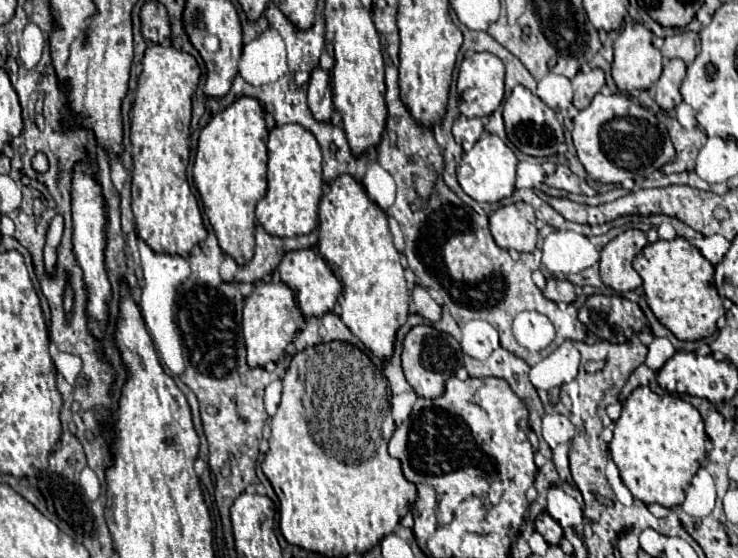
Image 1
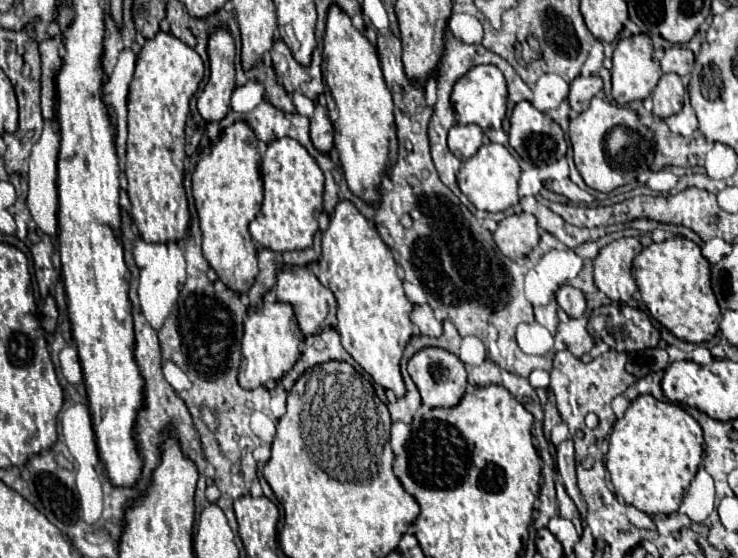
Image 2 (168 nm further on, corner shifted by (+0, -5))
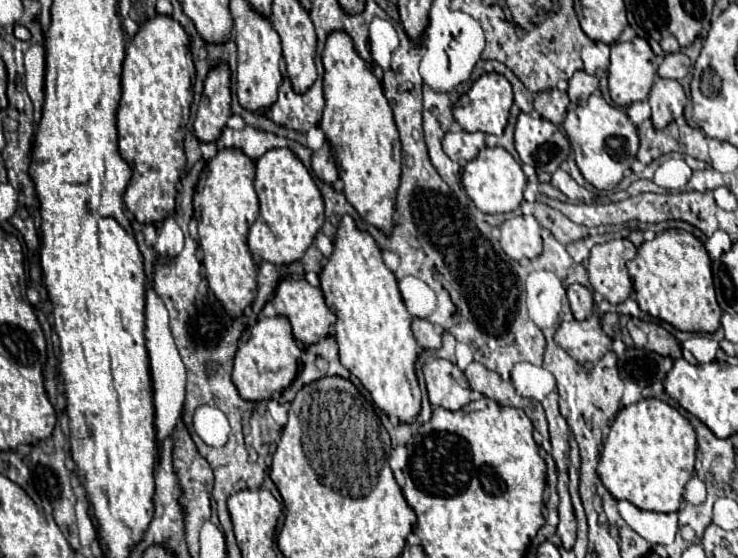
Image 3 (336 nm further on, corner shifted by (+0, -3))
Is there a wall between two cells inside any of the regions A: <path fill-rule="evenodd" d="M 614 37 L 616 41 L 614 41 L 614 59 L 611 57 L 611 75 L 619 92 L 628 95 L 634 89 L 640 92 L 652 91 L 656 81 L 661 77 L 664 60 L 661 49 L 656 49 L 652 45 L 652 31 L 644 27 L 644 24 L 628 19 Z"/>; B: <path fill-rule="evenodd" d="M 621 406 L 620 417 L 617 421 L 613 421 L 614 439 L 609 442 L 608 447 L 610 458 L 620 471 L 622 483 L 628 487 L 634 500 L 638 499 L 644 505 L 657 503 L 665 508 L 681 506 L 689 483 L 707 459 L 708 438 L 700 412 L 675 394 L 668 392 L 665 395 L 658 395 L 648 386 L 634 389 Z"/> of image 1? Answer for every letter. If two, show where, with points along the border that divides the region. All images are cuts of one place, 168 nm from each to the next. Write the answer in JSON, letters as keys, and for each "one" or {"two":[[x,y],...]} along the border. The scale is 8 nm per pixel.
{"A":"one","B":"one"}

